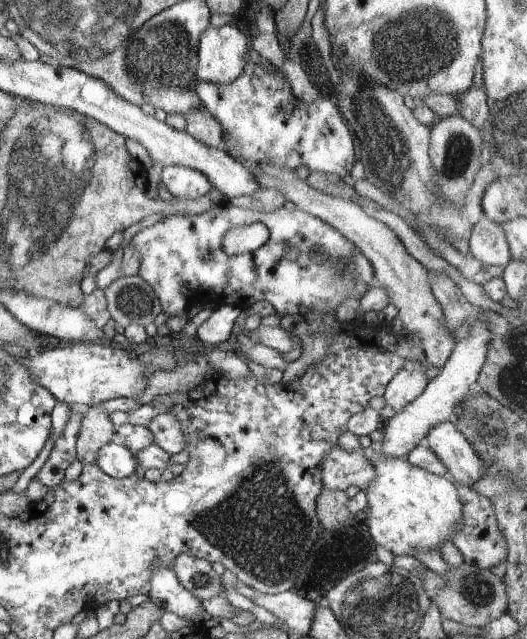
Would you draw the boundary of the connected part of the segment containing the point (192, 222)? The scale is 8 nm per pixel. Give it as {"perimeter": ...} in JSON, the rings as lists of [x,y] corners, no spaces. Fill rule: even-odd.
{"perimeter":[[[213,204],[209,211],[205,211],[200,215],[169,215],[151,227],[145,227],[136,233],[128,243],[135,247],[141,257],[138,275],[154,290],[160,300],[162,311],[169,314],[170,317],[185,317],[189,305],[197,304],[197,300],[201,300],[201,304],[205,304],[206,309],[213,308],[213,304],[236,304],[236,306],[244,309],[251,307],[258,300],[267,300],[281,317],[287,316],[287,314],[301,314],[304,316],[304,313],[309,312],[322,312],[323,315],[335,314],[336,308],[341,304],[341,299],[337,299],[337,290],[330,289],[332,298],[321,299],[319,292],[323,290],[323,286],[315,286],[317,298],[314,298],[311,294],[313,286],[311,286],[311,282],[307,282],[307,278],[311,280],[311,276],[313,276],[313,270],[311,270],[311,266],[308,266],[308,263],[311,263],[308,252],[309,250],[319,252],[319,248],[321,248],[321,262],[323,264],[321,262],[317,264],[319,266],[317,276],[320,276],[320,280],[326,278],[328,287],[335,284],[333,288],[337,288],[335,273],[342,273],[349,297],[358,301],[373,284],[371,279],[374,277],[374,269],[368,259],[358,249],[351,250],[349,258],[342,258],[341,233],[335,227],[323,222],[319,217],[306,213],[299,208],[290,212],[287,208],[281,207],[273,212],[266,213],[253,208],[235,208],[231,204]],[[254,222],[262,222],[267,226],[270,232],[269,240],[252,253],[225,256],[222,249],[224,233],[229,229],[250,225]],[[289,248],[300,250],[301,256],[295,261],[288,261],[283,256]]]}

